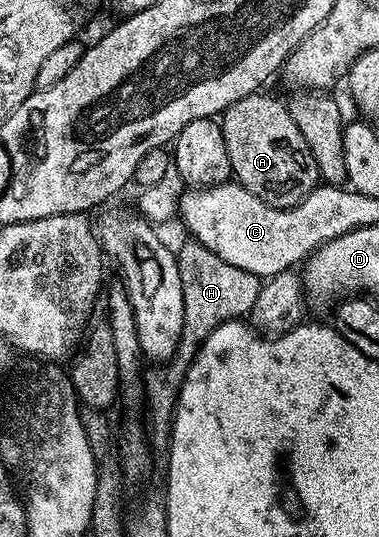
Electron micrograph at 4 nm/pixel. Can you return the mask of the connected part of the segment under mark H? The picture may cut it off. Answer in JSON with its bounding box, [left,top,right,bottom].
[142,240,262,435]

